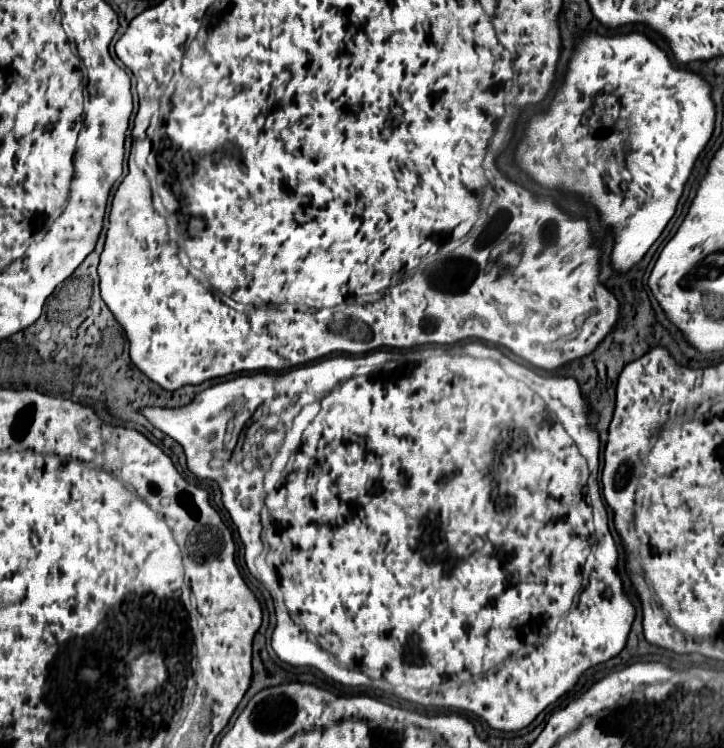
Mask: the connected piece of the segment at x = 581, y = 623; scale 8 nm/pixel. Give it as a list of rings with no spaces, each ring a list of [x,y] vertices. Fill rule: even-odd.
[[[479,340],[461,341],[454,346],[426,345],[422,347],[421,350],[401,350],[401,352],[387,352],[387,350],[383,352],[383,350],[379,350],[379,352],[375,352],[375,354],[369,354],[369,356],[355,356],[355,358],[346,355],[329,356],[321,359],[319,362],[316,361],[315,364],[305,364],[291,368],[291,370],[285,371],[285,374],[275,374],[275,378],[277,378],[277,382],[275,382],[275,396],[273,396],[273,400],[271,400],[271,404],[269,404],[269,410],[271,410],[271,414],[277,414],[277,416],[279,416],[281,434],[285,434],[289,428],[291,428],[291,430],[287,432],[285,442],[283,442],[279,454],[275,456],[269,474],[267,474],[269,462],[271,462],[271,456],[269,456],[269,454],[273,454],[275,448],[279,448],[279,446],[269,446],[267,452],[261,450],[259,456],[253,456],[253,470],[247,472],[247,474],[237,474],[237,462],[233,462],[233,456],[231,456],[233,450],[235,450],[235,446],[237,446],[239,434],[241,434],[241,430],[243,430],[245,424],[247,424],[247,422],[245,422],[245,412],[241,412],[241,406],[239,406],[239,402],[237,402],[237,400],[239,400],[239,398],[237,398],[237,396],[239,396],[239,394],[237,394],[237,376],[231,378],[231,380],[219,382],[219,384],[215,384],[215,386],[211,386],[211,388],[207,388],[207,390],[203,390],[203,392],[197,394],[187,406],[181,406],[181,408],[143,408],[141,414],[145,414],[147,420],[149,420],[155,428],[159,428],[161,432],[165,432],[167,436],[171,436],[173,440],[177,440],[177,442],[183,446],[183,450],[185,450],[185,454],[187,454],[187,468],[189,468],[197,478],[209,478],[209,480],[215,480],[215,482],[219,484],[219,488],[221,488],[221,492],[223,492],[223,504],[225,504],[225,508],[227,508],[227,512],[229,512],[229,516],[231,516],[231,520],[233,520],[233,524],[235,524],[235,528],[237,528],[237,532],[239,532],[241,542],[245,544],[246,565],[250,573],[269,591],[273,599],[277,628],[275,628],[275,632],[273,632],[271,646],[273,646],[275,654],[277,654],[283,662],[287,662],[287,664],[291,664],[291,666],[313,666],[313,668],[321,670],[325,676],[329,676],[329,678],[333,678],[335,682],[341,682],[341,684],[345,684],[345,686],[371,686],[371,688],[375,686],[375,689],[397,695],[400,698],[404,698],[406,701],[417,703],[425,708],[459,708],[459,710],[467,710],[467,712],[473,712],[473,714],[485,718],[487,724],[489,724],[491,728],[495,728],[495,730],[513,732],[513,730],[521,730],[521,728],[529,726],[549,704],[553,704],[559,696],[563,696],[567,690],[571,690],[571,688],[575,686],[575,682],[579,680],[579,676],[581,676],[587,668],[591,668],[591,666],[595,666],[595,664],[601,664],[601,662],[607,662],[607,660],[611,660],[613,656],[617,656],[617,654],[623,650],[625,642],[627,642],[627,634],[629,634],[631,624],[633,624],[633,618],[635,618],[635,608],[633,608],[633,604],[629,602],[629,598],[623,594],[623,584],[621,584],[621,578],[619,578],[619,574],[617,574],[617,548],[615,548],[613,536],[611,536],[609,532],[603,532],[603,536],[597,538],[597,542],[595,542],[594,509],[591,504],[589,504],[589,496],[587,496],[587,478],[589,478],[589,470],[591,470],[591,472],[597,472],[597,470],[599,470],[599,436],[597,436],[597,430],[595,430],[597,416],[589,410],[587,402],[585,402],[583,396],[581,396],[579,384],[577,384],[573,378],[552,378],[553,376],[552,373],[546,373],[532,366],[525,365],[523,359],[518,358],[513,352],[506,348],[493,347]],[[261,524],[263,527],[262,535],[267,528],[273,527],[271,530],[267,530],[267,542],[269,542],[269,546],[271,546],[269,552],[261,552],[261,550],[263,550],[263,542],[261,542]]]

